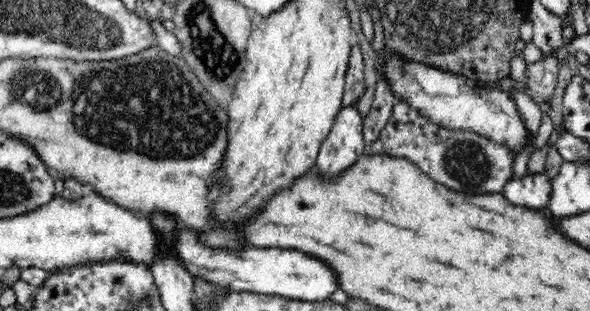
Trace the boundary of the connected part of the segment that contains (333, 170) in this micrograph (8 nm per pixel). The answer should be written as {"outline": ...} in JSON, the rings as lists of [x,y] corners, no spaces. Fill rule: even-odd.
{"outline":[[[355,105],[342,108],[328,136],[320,146],[314,169],[326,178],[335,178],[356,164],[365,152],[363,119]]]}

